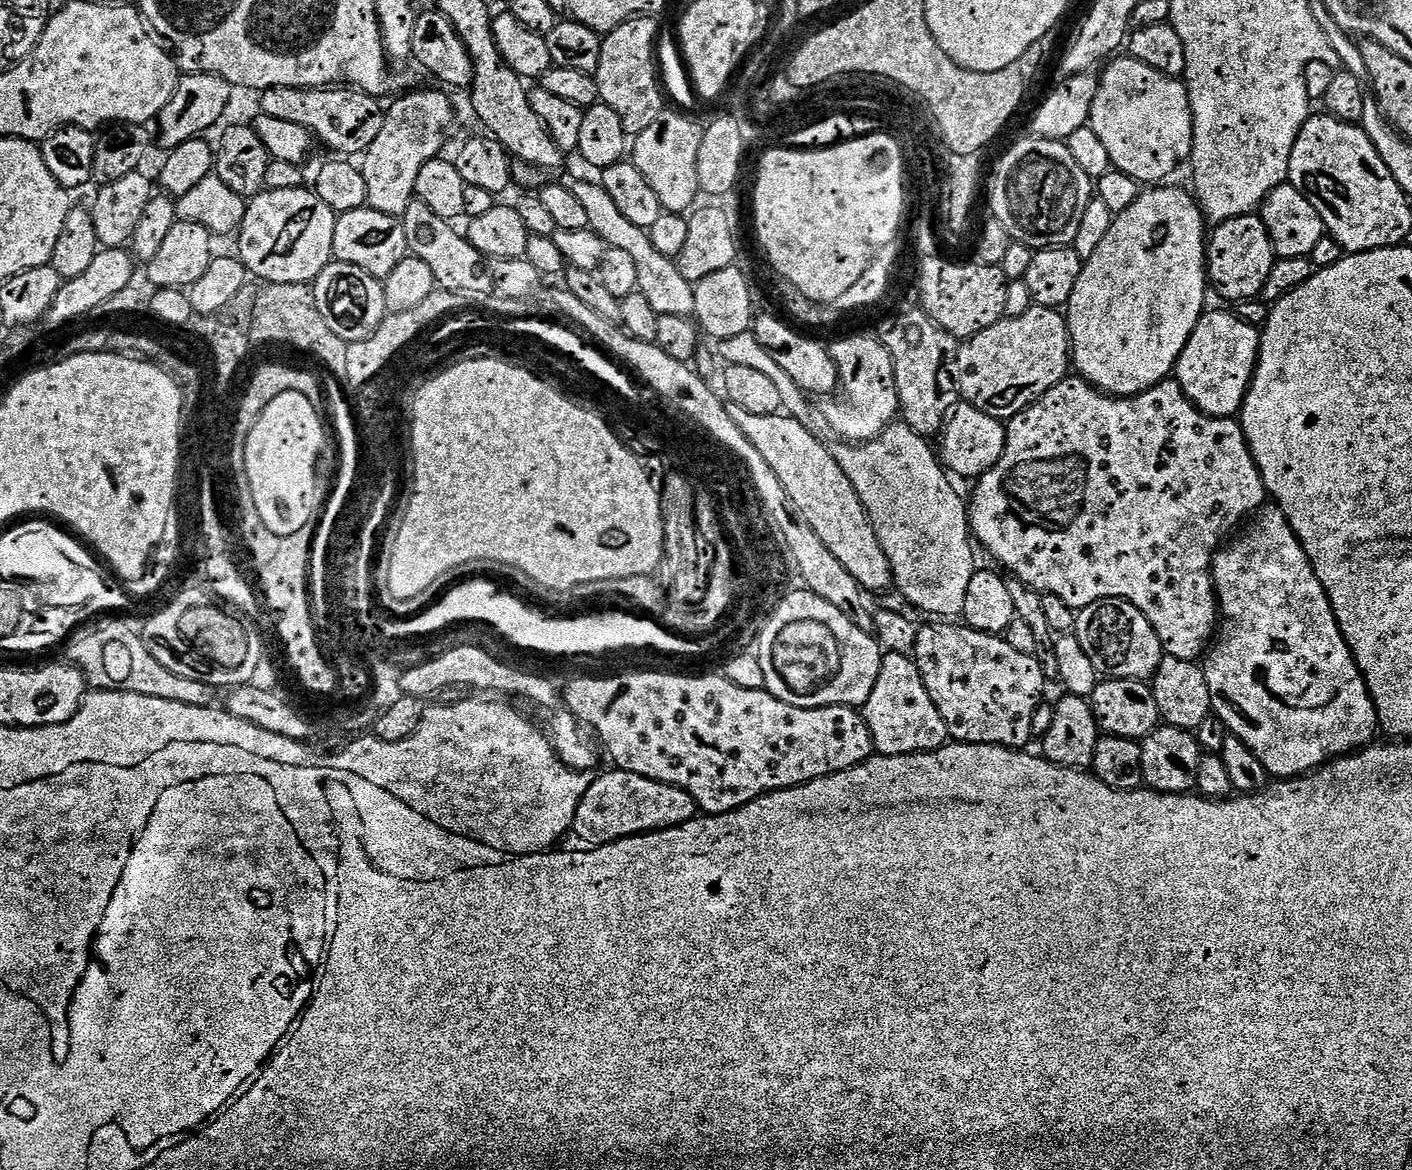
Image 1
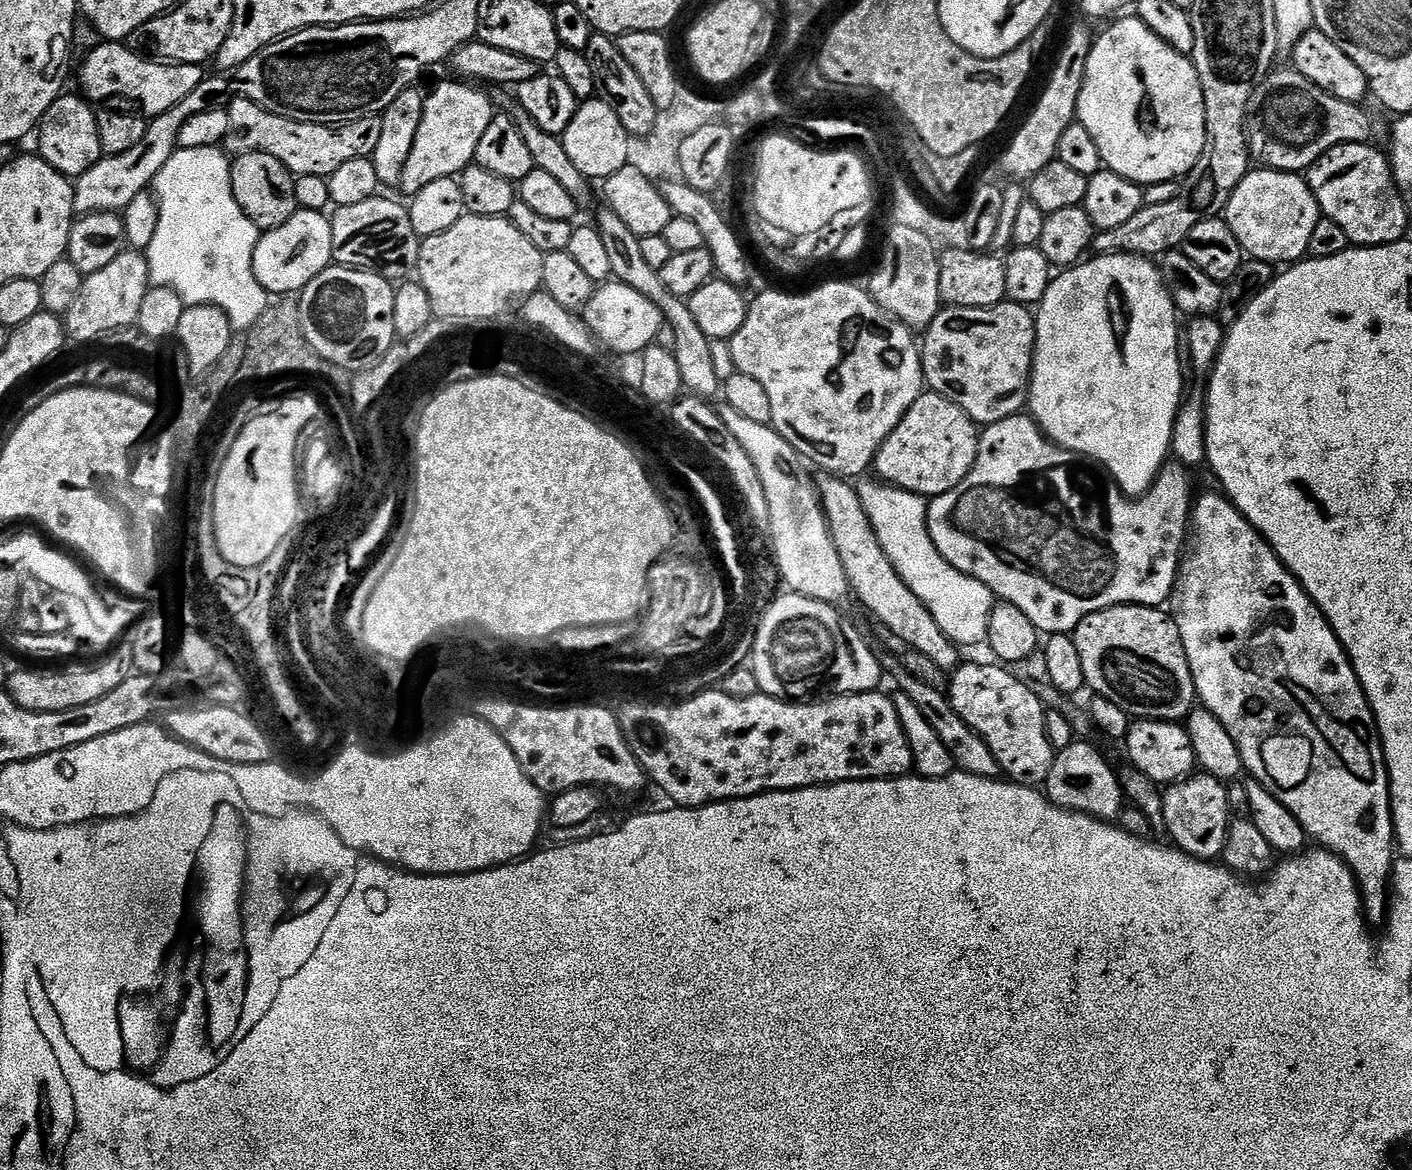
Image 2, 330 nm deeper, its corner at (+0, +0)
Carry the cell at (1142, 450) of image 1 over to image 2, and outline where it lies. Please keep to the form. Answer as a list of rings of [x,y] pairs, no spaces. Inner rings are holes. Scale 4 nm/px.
[[[1017,414],[1002,422],[994,422],[983,429],[980,438],[980,449],[976,455],[976,464],[964,483],[952,492],[931,497],[928,507],[928,529],[932,535],[934,546],[938,546],[938,554],[950,562],[962,574],[982,582],[992,591],[993,597],[999,598],[1005,604],[1018,606],[1030,622],[1042,634],[1072,634],[1076,627],[1090,614],[1101,612],[1103,608],[1116,608],[1120,604],[1139,604],[1146,608],[1164,606],[1173,599],[1176,590],[1176,577],[1180,574],[1182,557],[1186,552],[1186,541],[1190,536],[1190,521],[1192,519],[1193,473],[1179,462],[1165,463],[1157,476],[1155,483],[1147,495],[1139,498],[1126,496],[1116,485],[1116,480],[1104,469],[1104,465],[1095,463],[1078,452],[1067,452],[1059,448],[1048,435],[1041,430],[1039,424],[1028,414]]]

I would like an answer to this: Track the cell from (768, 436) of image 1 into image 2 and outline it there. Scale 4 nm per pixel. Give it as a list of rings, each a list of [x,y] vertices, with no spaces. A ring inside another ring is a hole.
[[[824,478],[819,481],[820,499],[824,501],[824,512],[828,515],[828,528],[836,543],[844,569],[848,574],[851,589],[856,592],[869,614],[885,624],[898,639],[913,652],[921,652],[932,659],[946,674],[956,671],[961,663],[961,649],[942,634],[938,622],[926,610],[926,606],[912,593],[910,586],[902,582],[902,578],[894,570],[890,558],[882,550],[874,530],[870,526],[870,518],[860,501],[859,491],[851,488],[844,478]]]

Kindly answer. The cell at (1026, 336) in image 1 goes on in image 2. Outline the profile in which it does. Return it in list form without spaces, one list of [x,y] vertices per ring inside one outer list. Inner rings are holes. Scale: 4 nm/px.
[[[1005,302],[993,308],[944,306],[923,336],[925,385],[957,404],[978,426],[1002,422],[1025,411],[1032,383],[1032,357],[1036,355],[1036,317],[1025,305]]]

